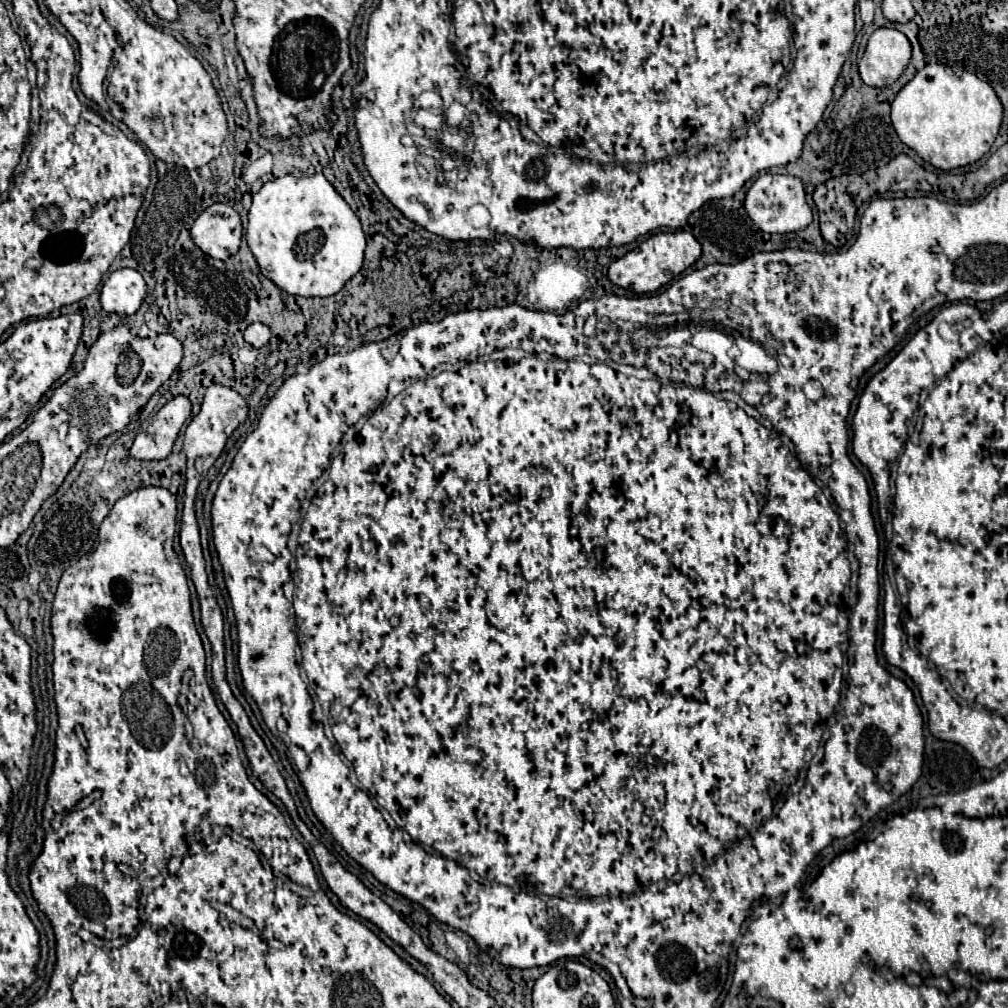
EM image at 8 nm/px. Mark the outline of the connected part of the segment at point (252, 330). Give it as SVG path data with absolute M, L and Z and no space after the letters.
M253 323L251 327L245 329L245 341L249 345L253 345L255 349L267 345L269 339L271 339L271 329L267 325L263 325L263 323Z

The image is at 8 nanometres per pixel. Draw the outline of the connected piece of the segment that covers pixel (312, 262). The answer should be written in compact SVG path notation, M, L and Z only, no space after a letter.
M323 173L283 175L267 181L253 195L245 233L263 275L291 295L335 295L363 265L361 223Z

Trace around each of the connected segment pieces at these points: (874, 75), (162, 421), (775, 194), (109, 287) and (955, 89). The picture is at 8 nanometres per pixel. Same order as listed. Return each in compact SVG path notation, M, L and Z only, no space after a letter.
M881 27L873 31L867 49L859 59L861 79L869 87L887 87L901 77L909 59L909 39L893 27Z
M179 395L171 399L163 409L157 411L153 421L143 429L131 447L131 457L143 459L143 461L161 461L165 459L173 443L179 435L179 429L183 423L191 417L191 403L187 397Z
M773 173L759 175L751 185L751 189L747 191L745 209L761 231L775 231L775 233L799 231L805 229L811 219L811 207L805 201L803 183L801 179L791 175L773 175Z
M135 269L113 271L101 289L101 307L109 313L133 315L147 295L147 283Z
M942 63L919 69L891 103L891 121L899 139L921 159L943 171L979 161L993 145L1001 119L1003 105L991 85L963 69L954 73Z

